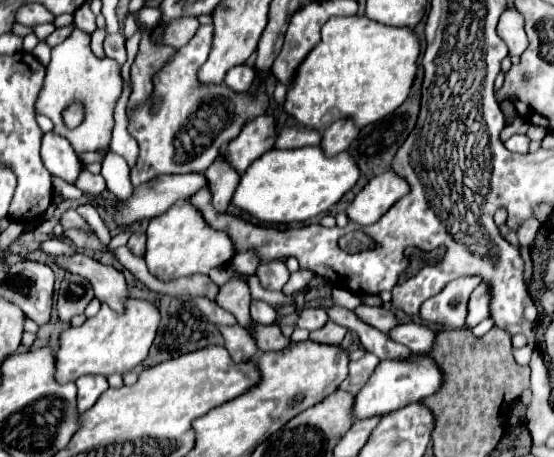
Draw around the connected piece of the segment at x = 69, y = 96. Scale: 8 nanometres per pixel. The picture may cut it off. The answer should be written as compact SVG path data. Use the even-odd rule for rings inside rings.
M76 28L68 40L52 48L50 76L38 94L36 112L48 116L54 122L54 132L68 138L68 142L74 146L78 154L94 152L98 148L110 146L112 128L114 128L112 112L114 112L114 104L120 92L122 92L122 78L120 78L118 62L96 58L90 50L90 36ZM76 100L84 108L84 120L78 128L68 128L62 122L62 112Z

